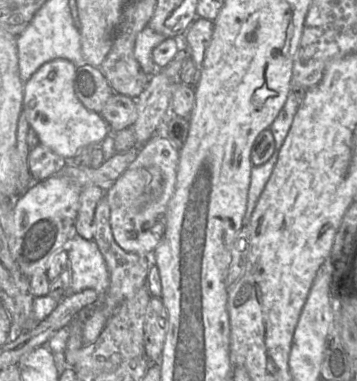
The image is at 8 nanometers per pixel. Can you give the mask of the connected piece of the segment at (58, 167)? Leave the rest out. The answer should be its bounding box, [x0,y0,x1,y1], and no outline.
[27,144,68,182]

